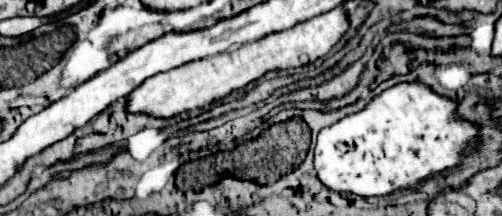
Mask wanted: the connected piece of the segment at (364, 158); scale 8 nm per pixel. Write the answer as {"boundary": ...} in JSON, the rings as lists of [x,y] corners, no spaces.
{"boundary":[[[400,83],[378,95],[374,101],[370,101],[364,111],[344,117],[336,125],[322,129],[316,141],[314,167],[318,171],[320,181],[334,191],[348,191],[362,197],[388,195],[404,187],[416,187],[442,169],[456,167],[462,159],[460,149],[466,143],[474,141],[476,141],[476,127],[456,117],[454,101],[436,95],[426,85]]]}

